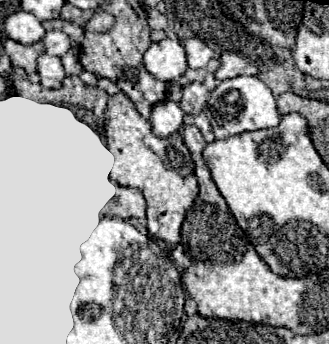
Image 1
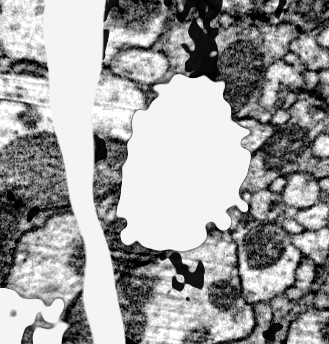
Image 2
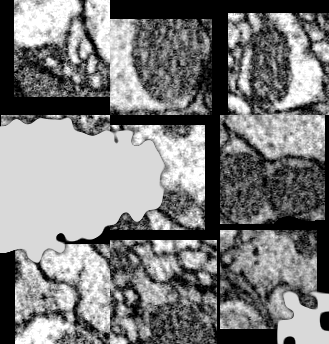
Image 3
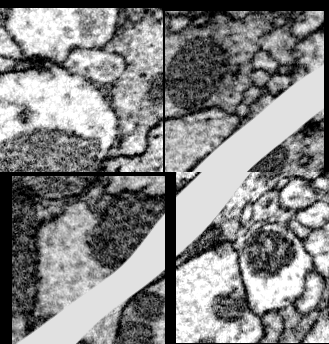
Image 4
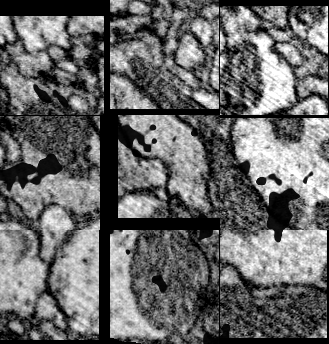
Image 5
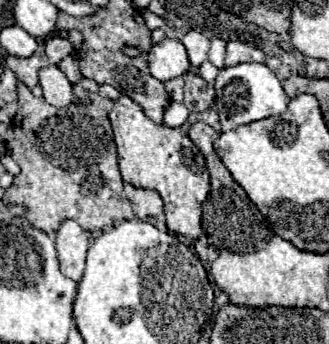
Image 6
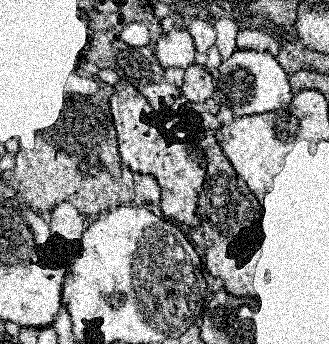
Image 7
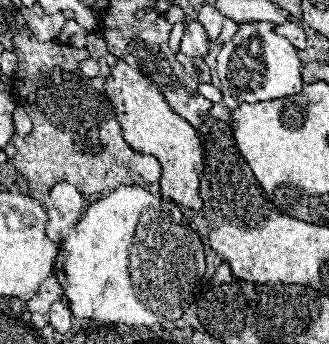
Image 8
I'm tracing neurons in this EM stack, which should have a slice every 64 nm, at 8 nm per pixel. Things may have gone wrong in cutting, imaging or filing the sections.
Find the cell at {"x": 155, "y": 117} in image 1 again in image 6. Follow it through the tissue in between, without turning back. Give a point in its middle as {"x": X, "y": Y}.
{"x": 177, "y": 114}

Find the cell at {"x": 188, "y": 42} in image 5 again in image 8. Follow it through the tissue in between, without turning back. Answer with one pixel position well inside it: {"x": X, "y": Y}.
{"x": 195, "y": 44}

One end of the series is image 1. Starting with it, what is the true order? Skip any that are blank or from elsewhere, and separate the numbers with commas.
1, 6, 7, 2, 4, 8, 5, 3

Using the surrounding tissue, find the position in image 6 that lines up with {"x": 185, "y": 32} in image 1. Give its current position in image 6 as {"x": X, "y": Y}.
{"x": 181, "y": 28}

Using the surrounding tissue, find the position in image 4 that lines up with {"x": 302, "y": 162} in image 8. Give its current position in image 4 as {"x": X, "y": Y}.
{"x": 182, "y": 318}

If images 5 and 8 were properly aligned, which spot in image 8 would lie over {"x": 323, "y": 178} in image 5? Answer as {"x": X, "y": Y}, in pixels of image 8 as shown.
{"x": 324, "y": 167}

